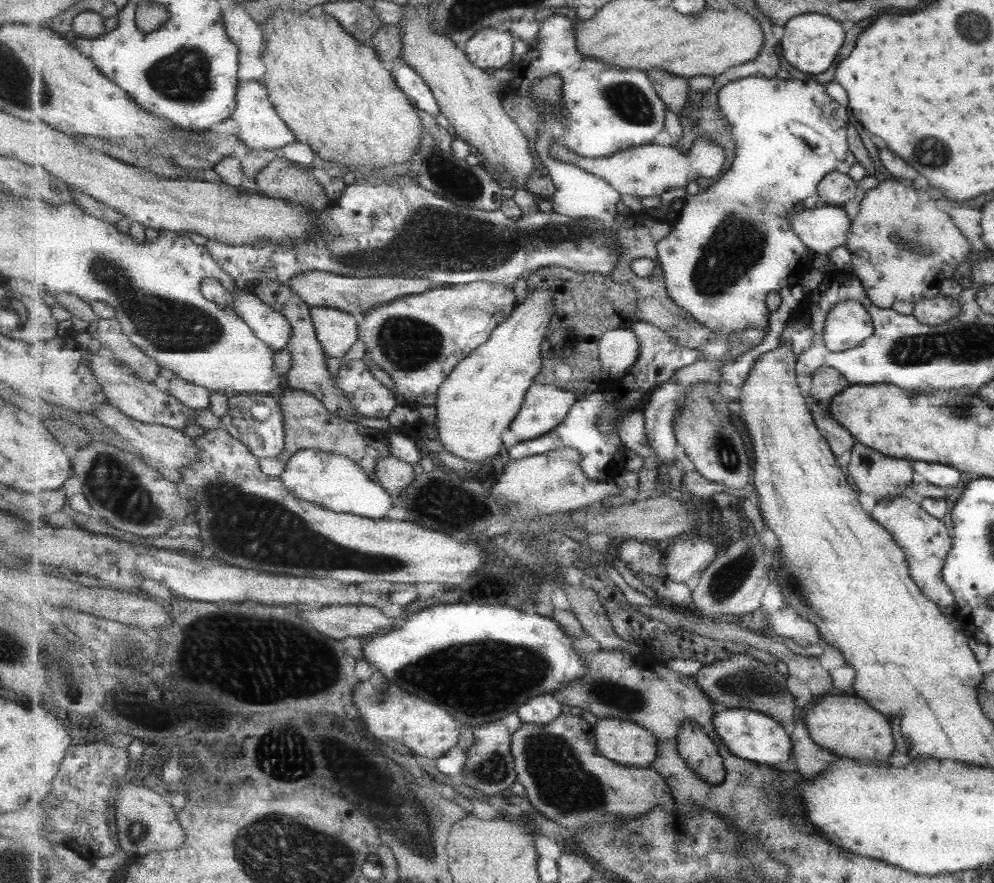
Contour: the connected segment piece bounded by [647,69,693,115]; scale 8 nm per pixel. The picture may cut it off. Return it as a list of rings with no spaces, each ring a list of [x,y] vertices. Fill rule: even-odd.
[[[659,69],[647,70],[647,74],[651,77],[659,98],[667,104],[668,110],[675,115],[681,114],[689,104],[689,94],[693,91],[689,80]]]

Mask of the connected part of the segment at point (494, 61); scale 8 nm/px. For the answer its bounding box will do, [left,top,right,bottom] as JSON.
[463,28,516,69]

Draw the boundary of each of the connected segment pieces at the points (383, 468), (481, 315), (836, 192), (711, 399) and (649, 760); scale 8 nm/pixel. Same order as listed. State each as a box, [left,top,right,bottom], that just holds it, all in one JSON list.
[[375,455,417,495],[358,281,516,406],[818,171,856,207],[675,382,751,488],[594,718,658,768]]

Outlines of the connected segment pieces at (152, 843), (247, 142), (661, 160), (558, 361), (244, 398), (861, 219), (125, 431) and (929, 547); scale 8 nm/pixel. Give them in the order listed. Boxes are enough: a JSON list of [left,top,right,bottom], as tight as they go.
[[114,783,186,858],[232,81,298,152],[550,137,725,198],[526,267,638,399],[222,393,286,458],[844,179,972,309],[94,401,200,470],[871,495,954,607]]

